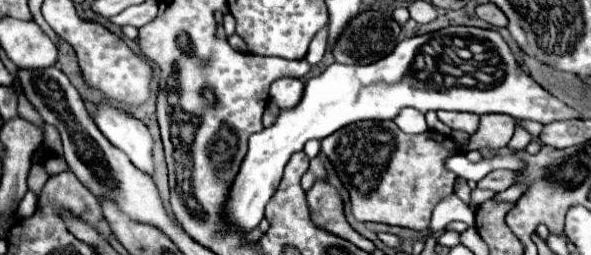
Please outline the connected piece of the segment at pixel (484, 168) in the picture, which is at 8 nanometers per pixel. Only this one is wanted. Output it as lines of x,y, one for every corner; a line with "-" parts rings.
465,154
461,156
453,156
447,160
447,168
453,170
457,176
465,178
465,180
475,180
479,182
481,178
485,178
489,172
499,170
499,168
507,168
507,170
521,170
525,164
521,158
517,156
491,156
487,160
481,160
477,164
469,162
465,158

